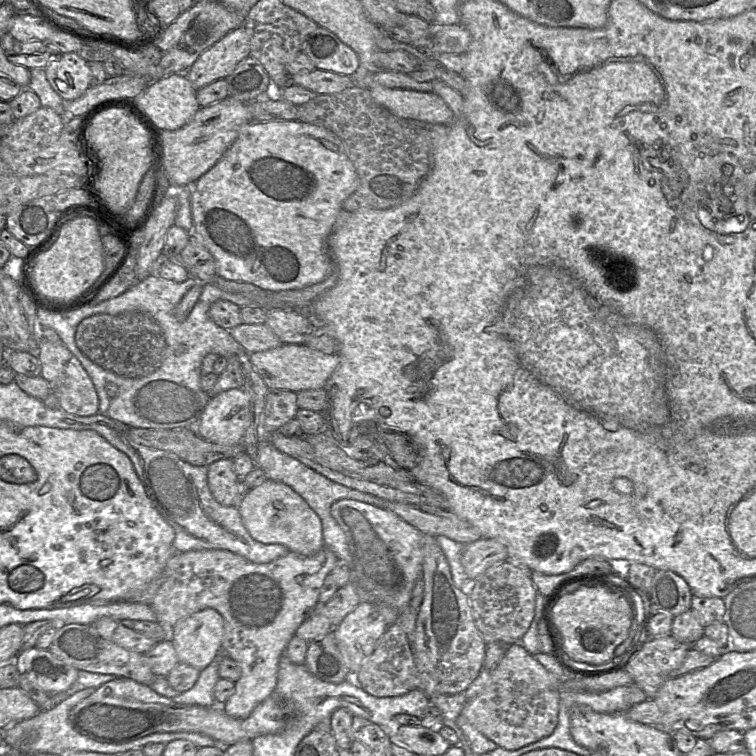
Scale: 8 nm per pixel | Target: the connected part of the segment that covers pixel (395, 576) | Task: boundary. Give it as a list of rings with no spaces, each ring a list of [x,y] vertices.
[[[340,499],[334,502],[330,509],[331,516],[337,522],[339,527],[342,529],[346,542],[348,545],[348,550],[350,554],[350,564],[349,564],[349,572],[350,572],[350,583],[356,589],[360,602],[368,602],[372,604],[387,604],[390,607],[394,608],[400,614],[409,604],[412,598],[412,592],[415,587],[416,582],[422,578],[422,564],[423,564],[423,533],[420,532],[417,528],[410,525],[399,516],[394,514],[393,512],[383,508],[378,507],[370,503],[358,501],[355,499]]]

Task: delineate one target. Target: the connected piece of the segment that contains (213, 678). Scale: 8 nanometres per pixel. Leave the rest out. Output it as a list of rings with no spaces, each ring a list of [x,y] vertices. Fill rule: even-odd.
[[[217,658],[200,671],[200,675],[191,689],[178,694],[171,700],[183,705],[199,705],[203,707],[217,705],[213,690],[219,678]]]

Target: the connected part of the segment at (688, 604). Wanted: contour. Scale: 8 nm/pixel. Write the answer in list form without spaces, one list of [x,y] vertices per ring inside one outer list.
[[[657,570],[650,590],[653,611],[664,611],[673,617],[692,609],[693,593],[683,577],[670,570]]]

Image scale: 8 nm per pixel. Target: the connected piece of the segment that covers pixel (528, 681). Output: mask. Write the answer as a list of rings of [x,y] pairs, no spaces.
[[[516,642],[507,646],[504,657],[490,671],[486,687],[465,703],[461,715],[498,746],[506,750],[517,750],[554,732],[562,691],[601,693],[633,684],[633,678],[626,670],[601,672],[591,677],[571,676],[566,680],[559,679],[537,662],[520,642]]]

